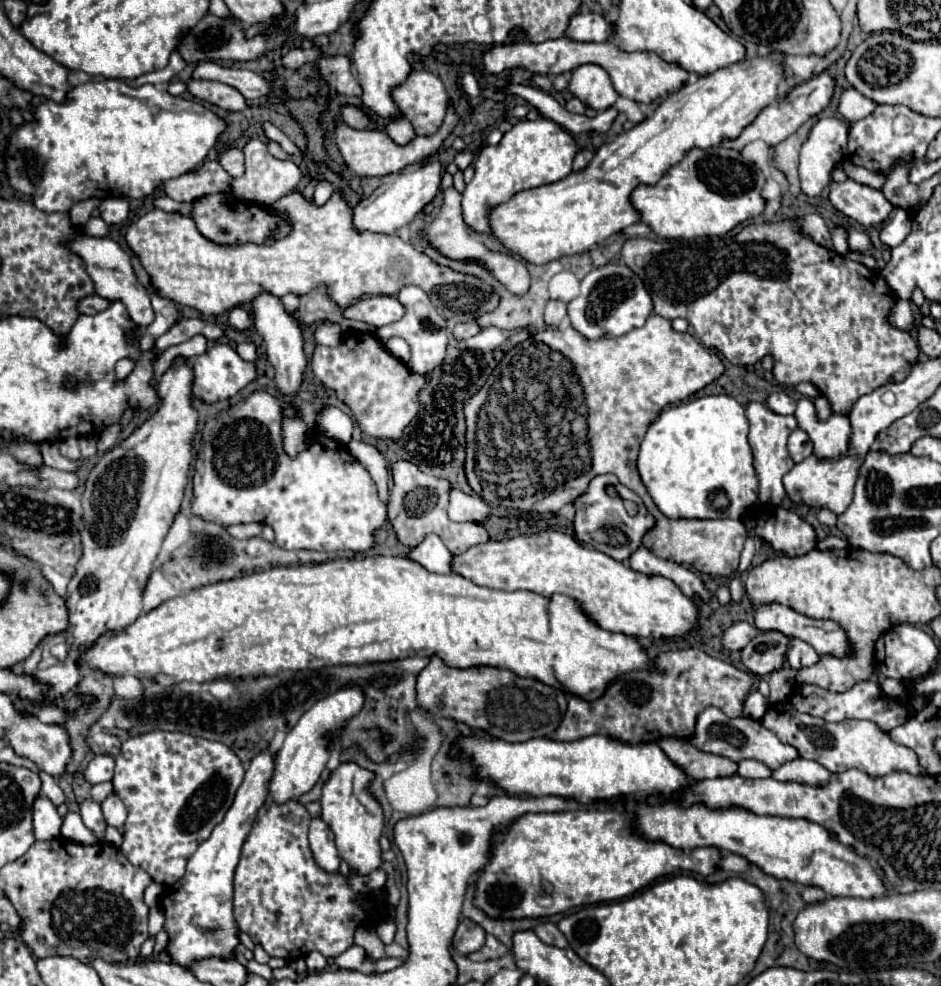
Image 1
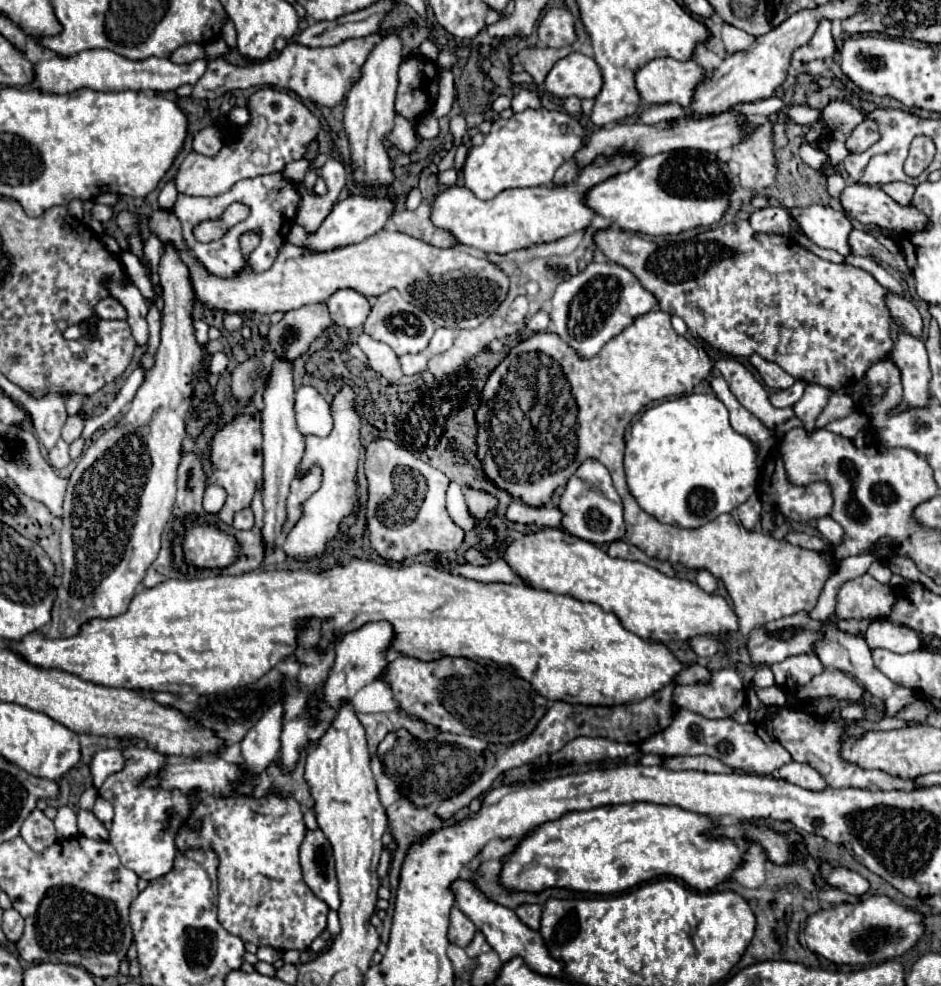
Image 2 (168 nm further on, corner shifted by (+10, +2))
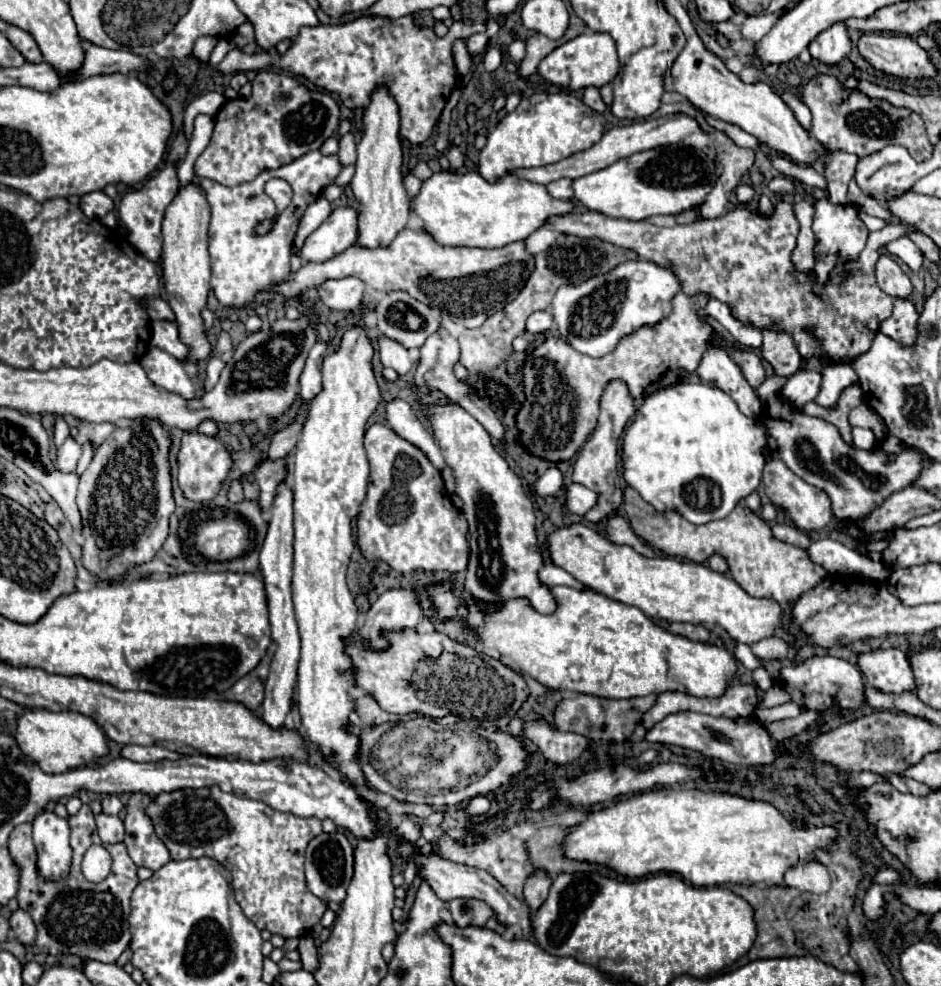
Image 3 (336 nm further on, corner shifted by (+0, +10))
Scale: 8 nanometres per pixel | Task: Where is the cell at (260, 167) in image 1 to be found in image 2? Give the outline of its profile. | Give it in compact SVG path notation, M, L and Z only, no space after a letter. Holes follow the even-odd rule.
M301 158L301 160L293 162L293 164L287 164L287 166L285 166L285 170L283 170L283 176L285 176L287 180L301 182L301 180L305 178L305 174L307 174L307 168L309 168L309 166L311 166L311 160Z

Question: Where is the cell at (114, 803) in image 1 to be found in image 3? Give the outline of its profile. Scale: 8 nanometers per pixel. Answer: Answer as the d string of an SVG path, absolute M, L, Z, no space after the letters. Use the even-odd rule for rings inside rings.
M107 794L107 796L103 796L101 802L103 802L103 812L105 812L105 814L119 814L121 808L123 808L121 800L119 800L115 794Z

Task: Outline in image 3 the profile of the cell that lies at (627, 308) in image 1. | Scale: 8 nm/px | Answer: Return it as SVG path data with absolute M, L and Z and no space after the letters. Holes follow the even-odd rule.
M629 260L603 276L591 276L591 280L583 284L565 284L559 288L551 304L551 314L563 340L581 354L601 358L609 354L625 334L635 332L643 324L657 324L667 314L669 302L679 290L681 284L669 268L647 260Z

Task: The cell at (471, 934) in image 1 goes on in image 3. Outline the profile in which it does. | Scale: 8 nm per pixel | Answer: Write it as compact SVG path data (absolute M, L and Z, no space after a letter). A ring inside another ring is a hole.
M455 898L449 902L449 910L453 914L453 922L459 928L465 926L477 926L483 928L487 924L487 920L493 916L493 910L481 902L481 900L463 900L463 898Z

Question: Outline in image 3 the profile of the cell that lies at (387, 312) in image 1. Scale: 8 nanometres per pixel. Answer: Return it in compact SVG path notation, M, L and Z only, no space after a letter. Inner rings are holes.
M341 278L341 280L327 280L319 286L321 300L339 312L355 312L363 306L365 284L359 278Z

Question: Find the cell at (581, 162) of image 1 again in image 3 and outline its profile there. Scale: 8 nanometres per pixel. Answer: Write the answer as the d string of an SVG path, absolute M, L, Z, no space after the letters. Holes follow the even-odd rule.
M561 178L561 180L555 180L551 184L547 184L547 190L551 196L555 198L573 198L573 188L571 188L573 180L571 178Z

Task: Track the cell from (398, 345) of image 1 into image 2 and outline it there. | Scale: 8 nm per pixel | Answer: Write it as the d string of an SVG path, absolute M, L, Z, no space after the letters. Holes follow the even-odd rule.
M419 353L417 355L407 354L399 357L403 374L408 376L427 370L428 361L429 358L425 353Z

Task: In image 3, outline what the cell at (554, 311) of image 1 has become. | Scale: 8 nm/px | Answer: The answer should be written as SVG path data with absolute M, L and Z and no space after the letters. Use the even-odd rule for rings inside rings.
M547 310L543 312L535 312L529 316L527 320L527 330L533 334L541 334L541 332L549 332L553 328L555 320L551 320L551 314Z

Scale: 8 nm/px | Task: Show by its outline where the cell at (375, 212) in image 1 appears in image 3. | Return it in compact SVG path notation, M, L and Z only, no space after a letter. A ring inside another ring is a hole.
M339 206L315 232L307 236L299 256L305 262L325 262L353 246L357 238L359 238L359 210L353 206Z

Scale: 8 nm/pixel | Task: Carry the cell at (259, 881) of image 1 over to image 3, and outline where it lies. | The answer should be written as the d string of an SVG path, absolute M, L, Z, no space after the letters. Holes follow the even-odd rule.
M217 786L199 788L199 790L177 790L169 794L159 794L147 808L147 814L153 820L157 836L165 842L173 860L185 858L201 858L209 856L221 862L233 876L233 892L235 900L241 906L243 914L259 928L269 930L271 934L279 934L283 938L301 938L309 932L317 922L321 922L327 904L319 900L305 884L303 862L305 848L311 838L321 834L321 820L301 818L289 812L279 812L265 802L241 798L235 794L227 794Z

